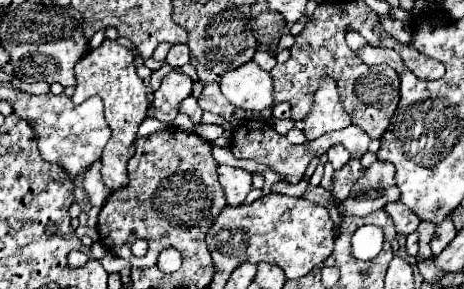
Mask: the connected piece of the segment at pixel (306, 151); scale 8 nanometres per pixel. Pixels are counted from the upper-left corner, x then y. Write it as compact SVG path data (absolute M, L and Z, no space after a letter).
M248 120L248 122L242 122L242 126L238 126L234 130L230 150L232 150L232 154L236 158L252 158L256 162L268 164L268 166L272 166L274 172L284 174L290 184L298 184L304 178L304 172L306 172L308 164L312 162L312 158L316 154L324 154L334 144L346 146L346 150L350 154L354 154L354 152L368 152L370 140L372 138L364 130L360 130L358 126L348 126L344 130L324 134L318 140L312 140L312 142L305 142L304 144L300 144L300 146L294 146L294 144L290 144L286 140L286 136L278 134L268 122L264 122L264 120Z

